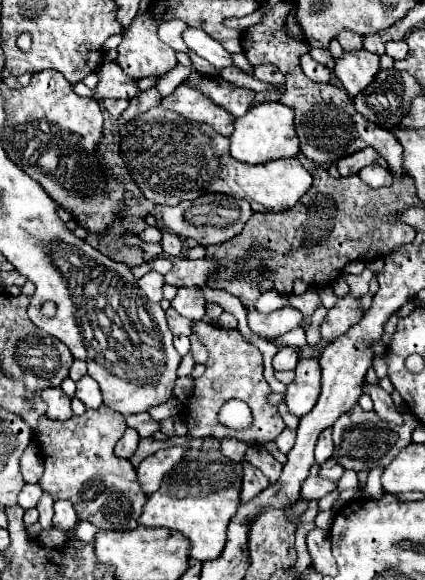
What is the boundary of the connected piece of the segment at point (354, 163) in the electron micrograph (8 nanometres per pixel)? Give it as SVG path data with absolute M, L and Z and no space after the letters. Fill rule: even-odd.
M366 147L366 149L358 151L358 153L352 153L352 155L344 157L344 159L340 159L340 161L338 161L338 171L340 171L342 177L358 175L364 167L376 163L378 157L380 157L378 151L374 151L372 147Z

